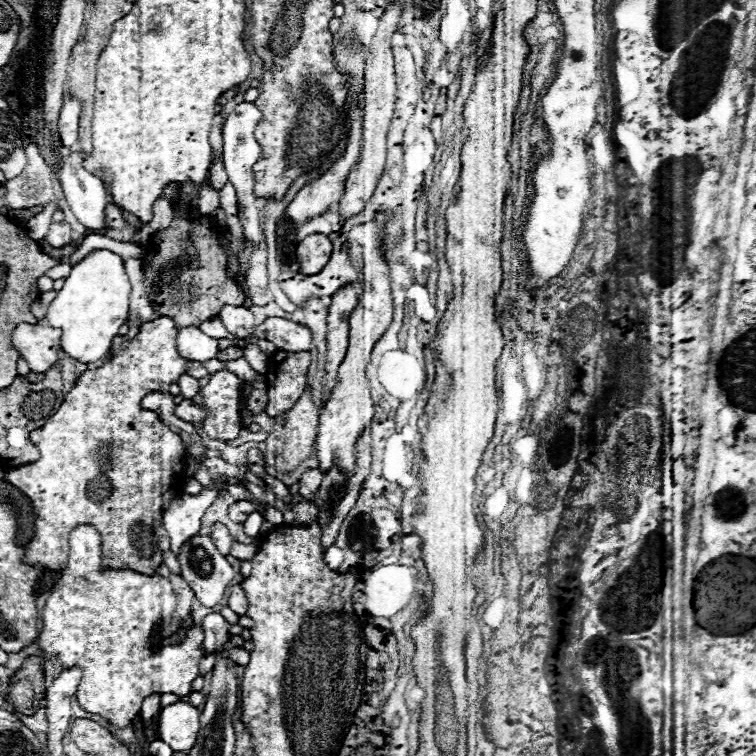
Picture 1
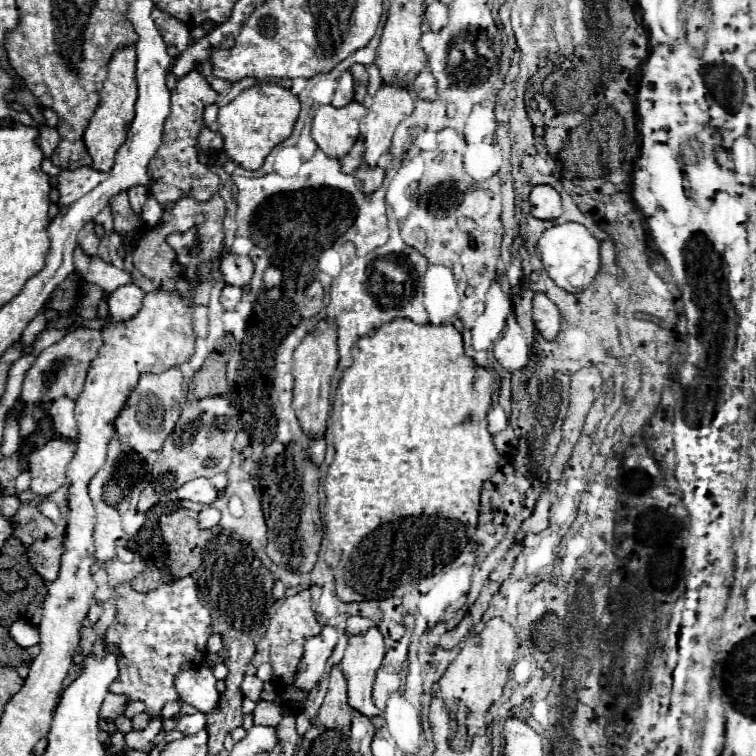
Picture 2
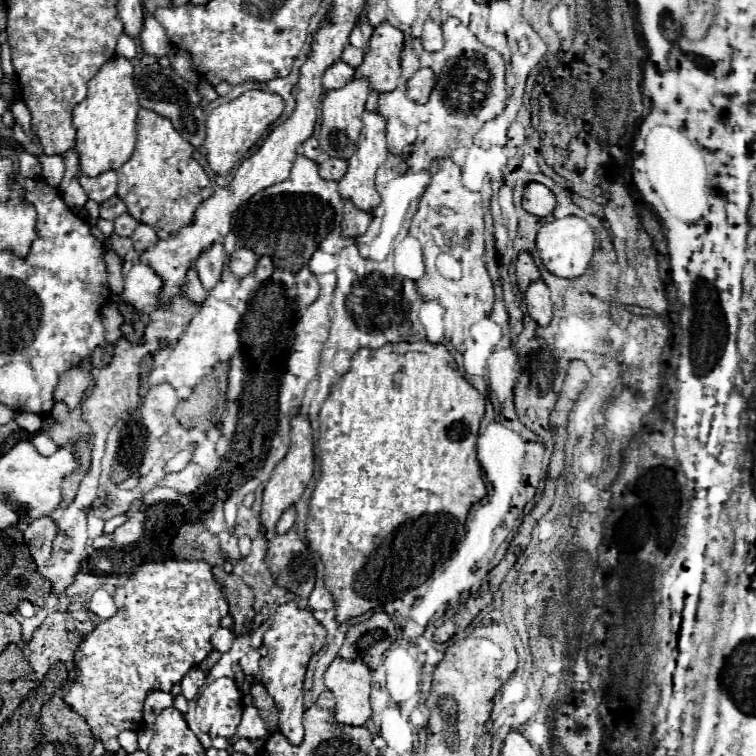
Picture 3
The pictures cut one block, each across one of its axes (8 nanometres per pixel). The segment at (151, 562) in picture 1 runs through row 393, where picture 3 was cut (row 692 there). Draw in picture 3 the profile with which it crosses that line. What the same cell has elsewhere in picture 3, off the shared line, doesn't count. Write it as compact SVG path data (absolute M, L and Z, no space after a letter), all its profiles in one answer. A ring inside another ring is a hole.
M148 562L142 564L124 586L116 588L114 602L118 612L100 622L78 646L74 654L76 680L70 692L64 696L66 704L72 706L90 726L92 734L102 740L108 752L118 752L118 734L122 730L142 728L142 706L152 690L170 692L182 676L198 666L212 650L210 636L220 628L220 620L228 614L228 604L216 584L210 564L206 562Z

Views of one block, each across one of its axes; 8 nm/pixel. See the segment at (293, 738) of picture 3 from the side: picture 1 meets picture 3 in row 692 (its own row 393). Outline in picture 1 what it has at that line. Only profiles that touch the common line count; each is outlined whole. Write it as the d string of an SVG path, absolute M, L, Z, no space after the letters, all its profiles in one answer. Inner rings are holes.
M274 352L268 358L268 406L270 418L284 416L294 408L306 388L310 352Z

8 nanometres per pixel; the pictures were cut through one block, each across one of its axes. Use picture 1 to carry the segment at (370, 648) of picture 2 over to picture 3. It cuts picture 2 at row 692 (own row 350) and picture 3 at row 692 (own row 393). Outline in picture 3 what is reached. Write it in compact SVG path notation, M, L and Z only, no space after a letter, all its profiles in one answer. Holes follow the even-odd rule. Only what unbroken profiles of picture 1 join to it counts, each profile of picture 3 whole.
M336 656L328 666L326 688L336 696L336 720L350 726L364 726L370 710L370 668L360 658L344 660Z

